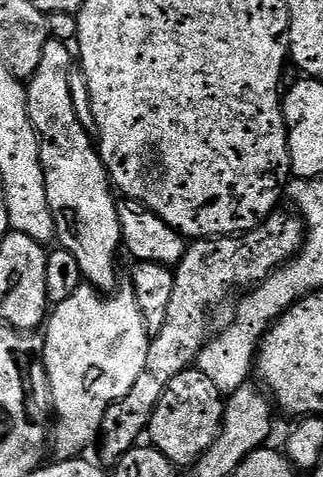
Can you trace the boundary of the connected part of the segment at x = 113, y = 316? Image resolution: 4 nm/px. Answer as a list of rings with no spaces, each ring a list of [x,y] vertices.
[[[79,286],[69,300],[54,303],[45,322],[43,356],[41,365],[47,369],[47,386],[49,402],[53,414],[59,419],[53,422],[53,454],[56,459],[74,458],[84,453],[87,445],[99,437],[101,420],[114,402],[121,400],[133,388],[137,376],[145,368],[145,356],[149,352],[152,335],[147,333],[141,308],[137,304],[134,289],[122,288],[114,292],[103,293],[94,286]]]

